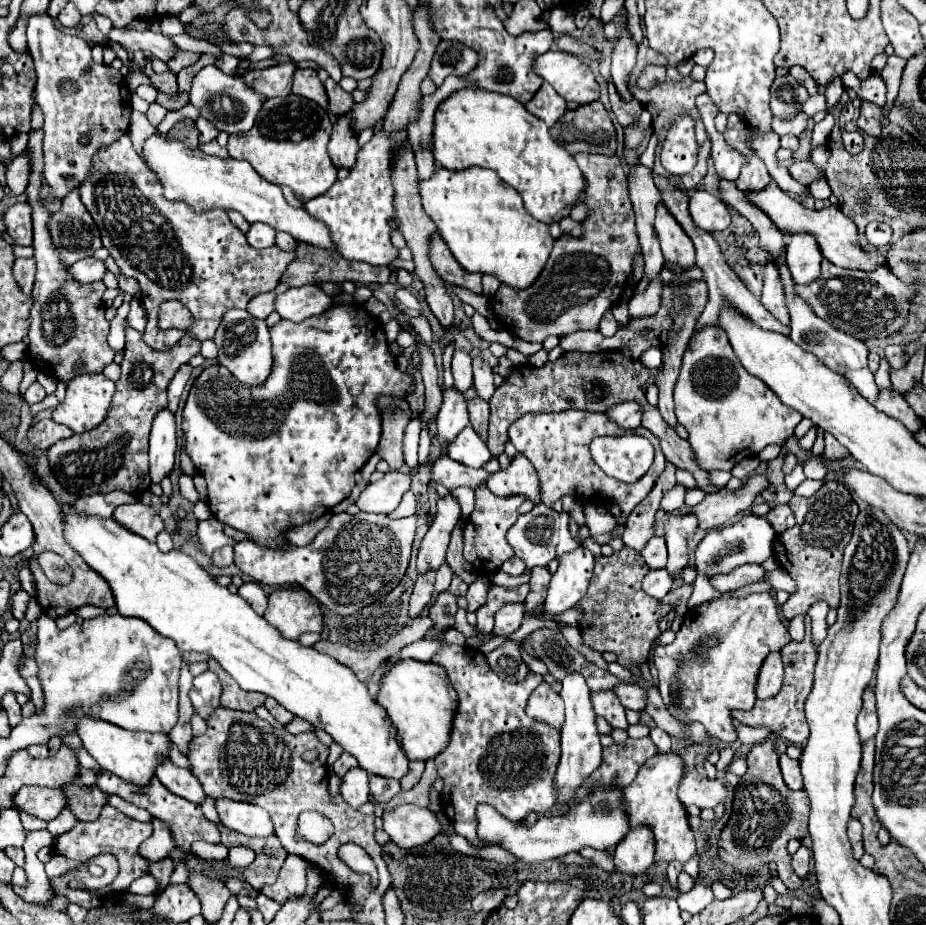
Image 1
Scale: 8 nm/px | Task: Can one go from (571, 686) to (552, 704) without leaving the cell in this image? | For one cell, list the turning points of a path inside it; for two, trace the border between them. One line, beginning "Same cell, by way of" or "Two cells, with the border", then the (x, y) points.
Two cells, with the border (560, 694), (560, 697), (563, 699), (565, 705), (565, 721), (560, 731)

